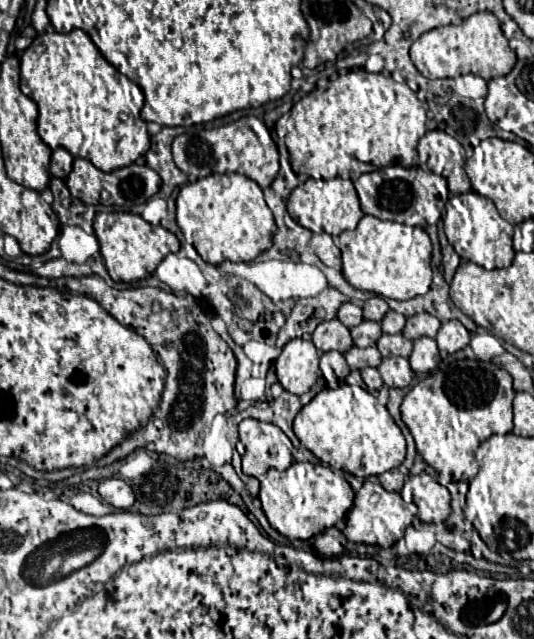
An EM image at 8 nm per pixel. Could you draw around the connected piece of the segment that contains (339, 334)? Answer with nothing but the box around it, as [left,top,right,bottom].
[314,318,352,352]

